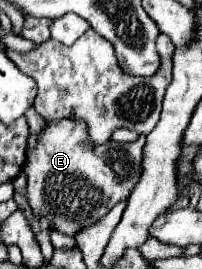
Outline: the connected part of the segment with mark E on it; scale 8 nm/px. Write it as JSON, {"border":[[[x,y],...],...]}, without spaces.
{"border":[[[59,119],[47,121],[41,135],[37,137],[37,145],[27,153],[27,165],[23,169],[27,177],[27,203],[33,211],[35,219],[45,219],[47,225],[59,233],[75,237],[79,231],[97,223],[105,217],[121,199],[131,195],[131,189],[139,181],[141,173],[141,157],[143,157],[145,137],[141,135],[135,143],[117,143],[107,141],[103,145],[93,145],[87,135],[81,135],[79,119]]]}

